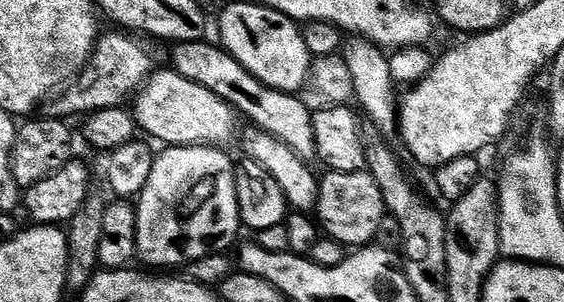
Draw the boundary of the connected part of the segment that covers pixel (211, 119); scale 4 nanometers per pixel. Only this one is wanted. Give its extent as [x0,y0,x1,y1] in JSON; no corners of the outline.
[135,71,239,146]

